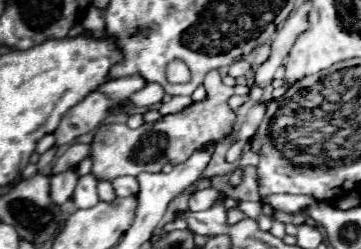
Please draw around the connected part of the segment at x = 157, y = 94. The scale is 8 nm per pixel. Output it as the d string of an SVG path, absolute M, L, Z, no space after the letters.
M147 83L141 91L133 93L129 99L123 101L123 105L135 105L135 107L149 107L153 103L159 103L163 99L165 91L159 83Z

